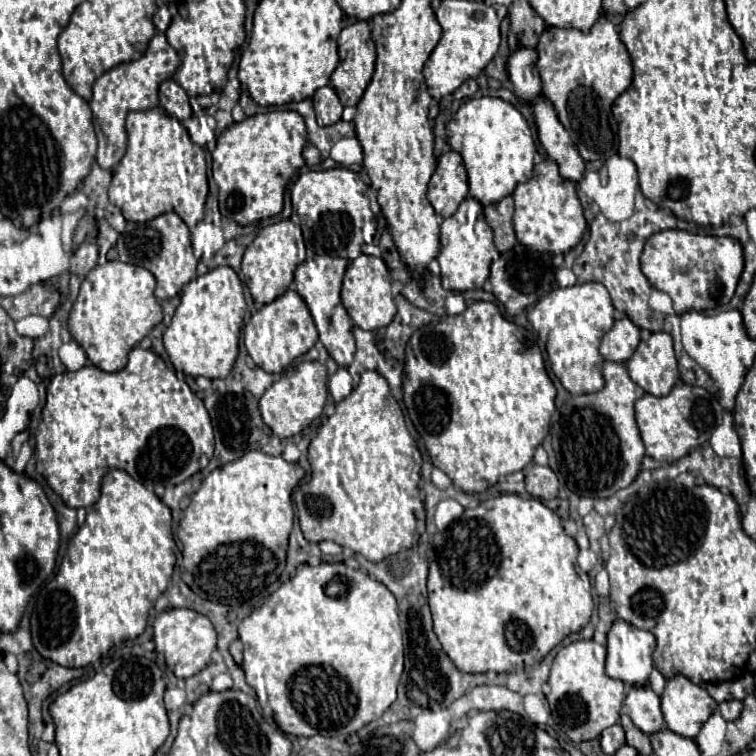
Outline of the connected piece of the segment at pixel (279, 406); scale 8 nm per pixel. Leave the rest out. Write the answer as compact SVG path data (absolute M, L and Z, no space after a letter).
M301 361L287 367L283 377L265 391L265 395L259 401L259 409L263 421L271 427L271 431L281 439L289 439L301 433L307 425L311 425L313 419L317 419L323 413L325 401L327 401L327 367L319 361Z

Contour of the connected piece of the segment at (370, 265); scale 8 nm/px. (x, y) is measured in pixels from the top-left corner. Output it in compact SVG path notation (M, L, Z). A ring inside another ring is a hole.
M359 255L353 259L347 267L347 275L343 279L343 289L341 289L341 299L343 305L353 319L353 323L365 331L375 331L381 327L387 327L393 317L395 317L395 301L391 297L391 277L389 269L379 257L369 257L369 255Z

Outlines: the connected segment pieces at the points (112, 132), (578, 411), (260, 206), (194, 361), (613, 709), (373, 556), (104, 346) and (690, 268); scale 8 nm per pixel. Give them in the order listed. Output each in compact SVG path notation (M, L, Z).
M157 33L149 47L147 53L131 63L121 63L109 71L105 71L95 83L93 83L93 99L89 103L91 107L91 121L99 139L99 149L97 149L97 163L101 169L113 169L127 147L127 133L125 133L125 117L129 111L143 111L143 109L153 109L159 105L159 85L165 79L171 79L175 71L179 69L181 61L175 49L167 43L163 33Z
M605 361L603 363L603 379L605 379L605 387L597 393L591 395L579 395L573 397L571 401L571 409L567 415L563 415L563 419L559 423L551 425L551 437L553 437L553 451L559 463L559 471L563 475L563 479L571 479L567 481L567 487L579 495L579 497L593 497L593 499L607 499L611 495L615 495L619 489L629 487L635 477L641 471L641 461L645 457L645 447L635 423L635 411L633 405L639 397L645 395L645 391L631 381L627 369L623 363L611 363Z
M295 111L257 113L227 127L217 137L217 147L213 151L213 179L219 187L221 215L245 227L281 213L285 187L305 165L301 155L305 145L307 129L303 117Z
M217 267L183 287L181 303L163 335L163 345L175 371L191 377L227 377L239 355L239 335L245 315L245 295L231 267Z
M575 641L563 647L551 665L551 693L547 695L551 715L559 729L575 743L597 739L603 729L619 723L619 711L627 691L625 683L605 673L605 653L605 647L595 641Z
M365 371L349 397L337 403L335 415L327 419L309 445L311 481L295 491L301 531L307 541L335 541L369 561L383 561L389 555L411 549L425 531L425 507L419 495L421 453L409 435L399 403L393 399L387 381L377 371Z
M107 261L105 265L97 265L95 269L91 269L91 273L81 283L79 297L77 297L77 301L75 301L75 305L73 305L71 313L69 313L69 333L83 347L87 359L95 367L99 367L101 371L107 371L107 373L123 369L127 365L129 351L157 323L161 323L161 319L163 319L161 305L155 299L153 291L155 291L155 277L153 277L153 273L149 273L147 269L143 269L139 265L129 265L129 263L123 263L123 261Z
M671 229L647 239L641 253L641 269L655 289L665 291L673 299L673 309L679 315L689 309L705 311L731 301L743 273L743 249L739 241L731 237L691 235L687 231Z

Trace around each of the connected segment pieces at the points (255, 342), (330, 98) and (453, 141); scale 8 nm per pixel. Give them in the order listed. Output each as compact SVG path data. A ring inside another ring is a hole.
M285 291L273 303L261 307L245 325L243 331L245 347L255 361L267 373L281 373L289 363L293 363L299 355L307 353L319 339L315 321L305 305L305 301L295 291Z
M325 85L325 87L315 91L313 105L315 105L319 125L333 125L341 119L343 105L341 105L341 101L339 101L339 97L331 85Z
M499 97L467 99L447 123L447 137L451 149L463 157L469 177L469 193L481 205L501 201L513 193L515 185L527 183L533 175L533 157L537 149L531 129L523 115Z

